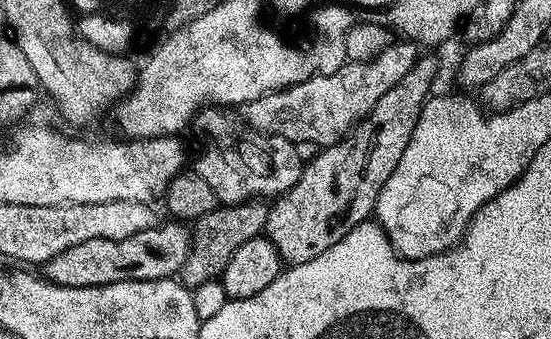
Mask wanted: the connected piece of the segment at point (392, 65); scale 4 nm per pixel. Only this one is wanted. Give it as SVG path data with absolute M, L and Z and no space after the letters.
M394 40L370 62L347 61L345 66L331 75L313 73L303 83L289 86L285 90L268 92L263 98L245 103L244 121L246 125L254 127L255 130L263 134L275 134L281 138L287 138L289 142L295 144L311 142L314 148L331 146L333 142L339 142L346 137L362 119L370 115L372 108L376 108L376 100L380 100L380 96L384 96L384 92L396 88L396 84L400 84L400 80L404 80L404 76L408 76L408 72L412 72L419 57L420 50L415 43L409 40Z

